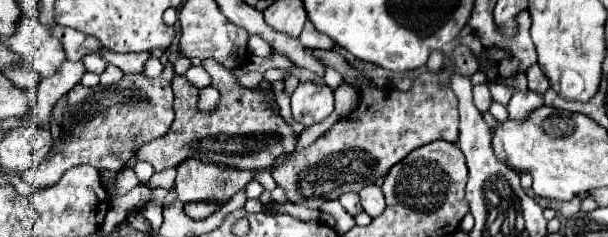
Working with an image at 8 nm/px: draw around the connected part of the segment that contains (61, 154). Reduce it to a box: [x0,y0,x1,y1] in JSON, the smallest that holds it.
[20,62,174,186]

